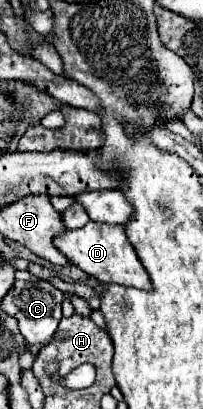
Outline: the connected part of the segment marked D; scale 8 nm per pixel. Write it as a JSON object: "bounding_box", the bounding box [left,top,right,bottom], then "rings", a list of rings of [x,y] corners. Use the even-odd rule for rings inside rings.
{"bounding_box":[54,222,150,288],"rings":[[[88,222],[82,228],[76,230],[64,230],[54,238],[54,246],[80,270],[84,270],[88,276],[94,276],[102,282],[116,282],[122,286],[134,286],[134,288],[150,288],[150,278],[140,264],[134,246],[130,246],[124,226],[104,224],[104,222]]]}

